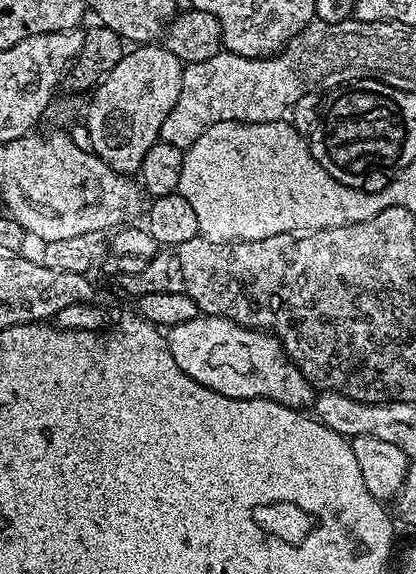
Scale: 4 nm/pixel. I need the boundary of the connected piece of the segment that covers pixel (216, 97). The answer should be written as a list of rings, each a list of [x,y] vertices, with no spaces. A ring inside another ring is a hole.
[[[314,20],[309,26],[302,28],[298,36],[291,38],[278,53],[269,54],[266,58],[247,58],[221,52],[208,60],[202,60],[201,63],[185,65],[180,96],[161,126],[159,139],[185,150],[194,144],[194,140],[198,140],[198,136],[206,132],[206,128],[219,122],[279,122],[307,93],[324,92],[327,86],[340,88],[345,84],[351,84],[355,82],[352,74],[360,74],[363,78],[373,78],[376,74],[384,74],[384,66],[368,66],[368,62],[364,62],[360,70],[356,70],[356,66],[348,70],[348,66],[344,66],[344,58],[340,58],[340,54],[332,50],[332,46],[340,42],[340,34],[344,34],[345,30],[348,34],[352,34],[352,27],[352,20],[347,22]]]

